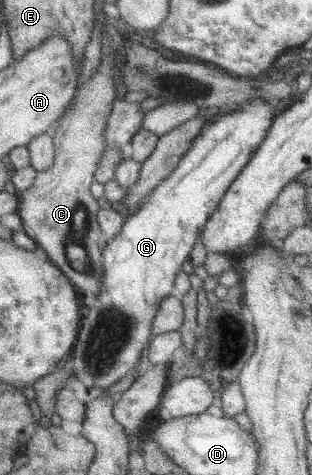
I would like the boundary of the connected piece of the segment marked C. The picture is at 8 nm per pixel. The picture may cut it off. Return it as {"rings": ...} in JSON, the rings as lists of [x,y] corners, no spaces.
{"rings":[[[104,32],[102,35],[102,62],[100,62],[97,72],[94,72],[91,78],[79,87],[71,110],[58,120],[58,124],[53,130],[53,144],[56,150],[54,163],[48,169],[37,173],[32,186],[19,194],[17,212],[21,217],[23,230],[35,241],[39,252],[60,268],[76,288],[80,288],[84,294],[92,292],[95,295],[100,292],[100,288],[103,288],[105,270],[105,266],[102,264],[103,250],[106,248],[109,238],[106,238],[96,220],[100,206],[98,200],[92,196],[90,186],[95,182],[94,172],[100,164],[100,158],[102,158],[104,150],[108,150],[107,142],[105,142],[105,129],[113,108],[113,101],[117,100],[115,70],[113,70],[116,54],[108,42],[110,39]]]}

